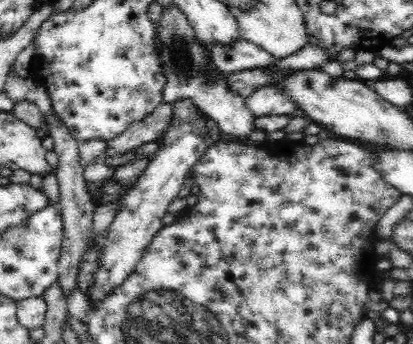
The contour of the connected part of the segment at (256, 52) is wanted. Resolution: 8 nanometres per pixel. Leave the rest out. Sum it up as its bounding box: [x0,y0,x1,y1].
[209,38,275,75]

